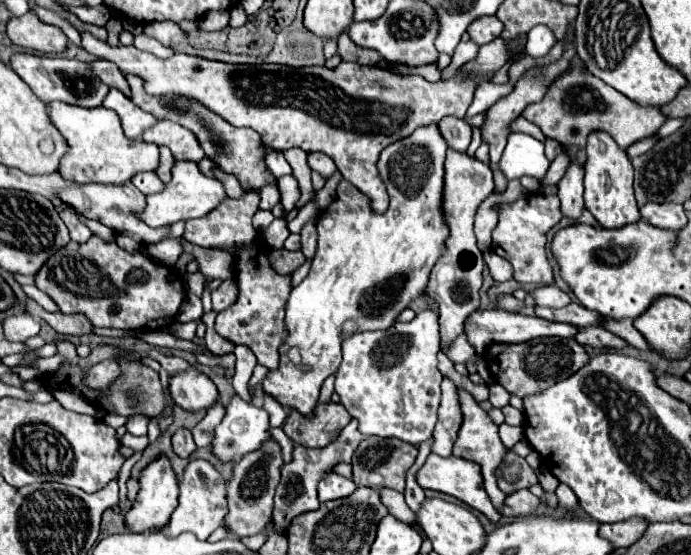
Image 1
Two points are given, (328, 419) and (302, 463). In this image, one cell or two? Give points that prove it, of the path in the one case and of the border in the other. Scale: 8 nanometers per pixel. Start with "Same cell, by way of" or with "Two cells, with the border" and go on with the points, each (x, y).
Two cells, with the border (295, 446), (301, 445), (306, 449), (326, 448), (330, 443), (336, 441), (342, 429), (352, 420)

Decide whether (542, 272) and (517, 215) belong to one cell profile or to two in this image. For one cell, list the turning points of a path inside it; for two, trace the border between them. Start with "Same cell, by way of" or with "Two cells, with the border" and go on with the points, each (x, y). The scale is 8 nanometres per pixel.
Same cell, by way of (521, 229)

